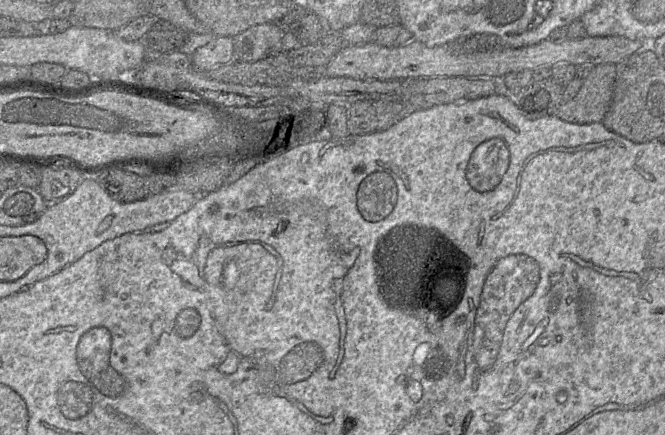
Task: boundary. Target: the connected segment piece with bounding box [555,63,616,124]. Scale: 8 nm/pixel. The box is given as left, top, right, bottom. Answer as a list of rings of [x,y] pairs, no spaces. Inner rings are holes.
[[[615,64],[596,65],[584,79],[577,95],[568,102],[562,102],[555,116],[576,124],[601,122],[611,105],[615,79]]]

